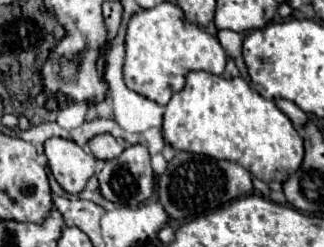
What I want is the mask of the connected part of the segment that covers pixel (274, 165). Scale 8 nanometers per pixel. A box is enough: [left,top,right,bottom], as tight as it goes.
[164,71,304,183]

